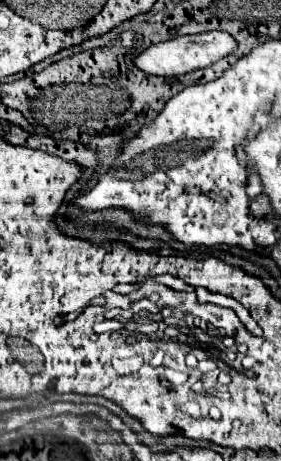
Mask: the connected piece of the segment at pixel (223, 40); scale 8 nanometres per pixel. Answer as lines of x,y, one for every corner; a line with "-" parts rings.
209,31
209,33
199,33
199,35
185,35
185,37
175,37
165,43
157,43
147,47
135,57
135,67
141,69
147,75
159,75
159,77
175,77
175,75
185,75
189,71
201,69
211,65
213,61
219,61
221,57
233,53
237,49
235,39
229,33
223,31

